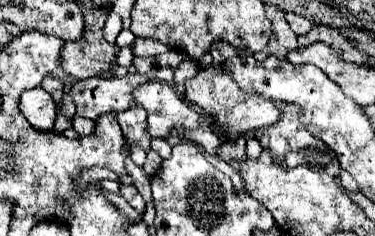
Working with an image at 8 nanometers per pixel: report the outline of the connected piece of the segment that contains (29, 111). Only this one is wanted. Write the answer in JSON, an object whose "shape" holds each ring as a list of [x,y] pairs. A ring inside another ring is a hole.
{"shape":[[[41,87],[27,89],[21,95],[19,109],[21,109],[21,113],[25,115],[25,119],[35,129],[39,129],[39,131],[53,131],[53,123],[55,123],[55,117],[57,117],[55,101]]]}

